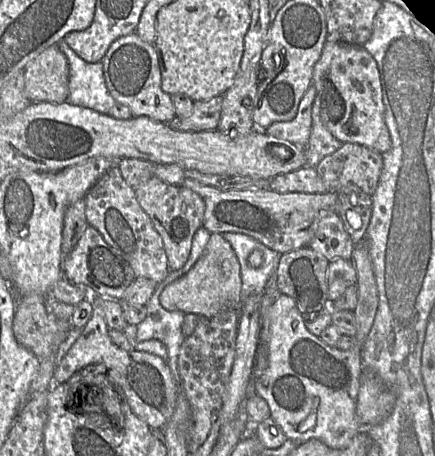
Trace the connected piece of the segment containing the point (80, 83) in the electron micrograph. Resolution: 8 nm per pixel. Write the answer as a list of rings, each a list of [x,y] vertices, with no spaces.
[[[64,39],[60,40],[57,46],[65,54],[69,65],[69,95],[67,101],[101,114],[108,114],[117,101],[111,96],[107,88],[102,62],[89,63],[84,61],[69,47]]]

